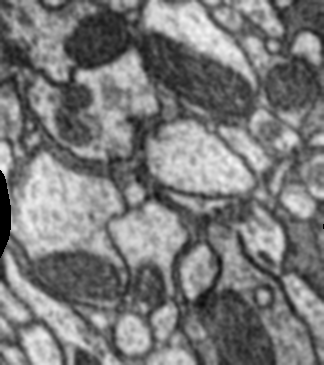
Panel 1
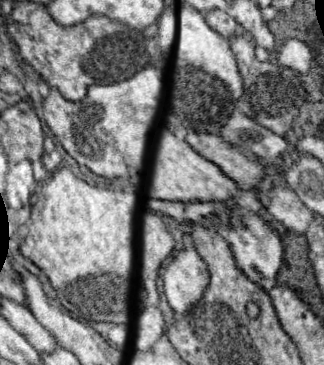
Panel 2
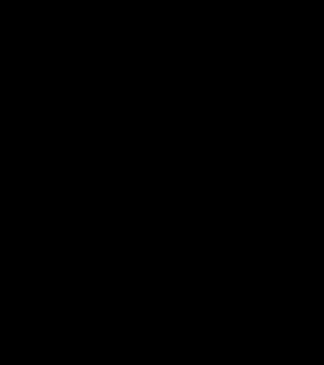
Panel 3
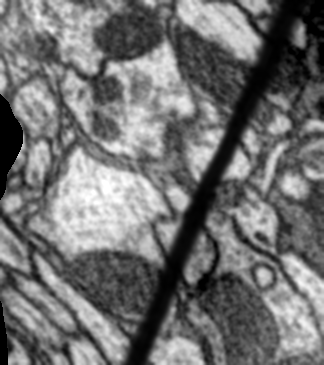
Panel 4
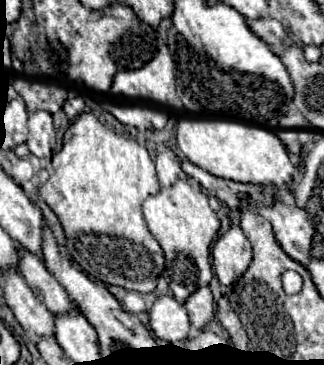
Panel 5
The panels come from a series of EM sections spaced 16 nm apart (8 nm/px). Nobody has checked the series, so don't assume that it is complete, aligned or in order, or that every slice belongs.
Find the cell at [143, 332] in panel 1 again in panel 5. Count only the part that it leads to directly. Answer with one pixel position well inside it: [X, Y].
[170, 320]

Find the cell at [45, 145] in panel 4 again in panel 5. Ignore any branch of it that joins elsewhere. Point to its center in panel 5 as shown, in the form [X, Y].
[42, 141]

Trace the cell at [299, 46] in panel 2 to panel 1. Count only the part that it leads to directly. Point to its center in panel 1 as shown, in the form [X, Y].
[306, 46]

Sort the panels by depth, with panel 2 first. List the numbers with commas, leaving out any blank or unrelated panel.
2, 1, 4, 5

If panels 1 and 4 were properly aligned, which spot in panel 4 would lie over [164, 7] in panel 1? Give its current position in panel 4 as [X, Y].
[199, 8]

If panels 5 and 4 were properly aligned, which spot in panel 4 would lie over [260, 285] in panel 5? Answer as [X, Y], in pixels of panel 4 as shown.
[232, 282]

